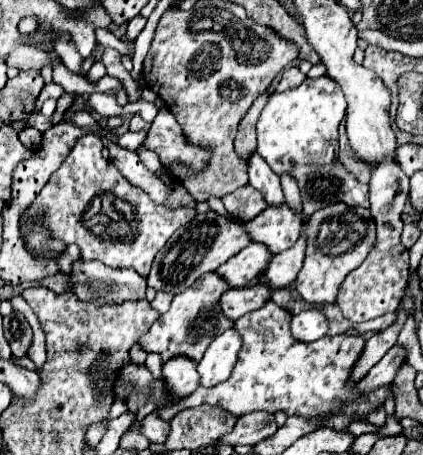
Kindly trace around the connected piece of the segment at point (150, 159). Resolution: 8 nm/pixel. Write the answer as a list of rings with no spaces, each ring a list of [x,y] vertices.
[[[137,149],[137,153],[139,153],[139,157],[141,157],[143,165],[145,165],[149,171],[157,173],[157,171],[161,169],[161,161],[159,161],[159,157],[157,157],[155,153],[151,153],[151,151],[145,151],[145,149]]]

